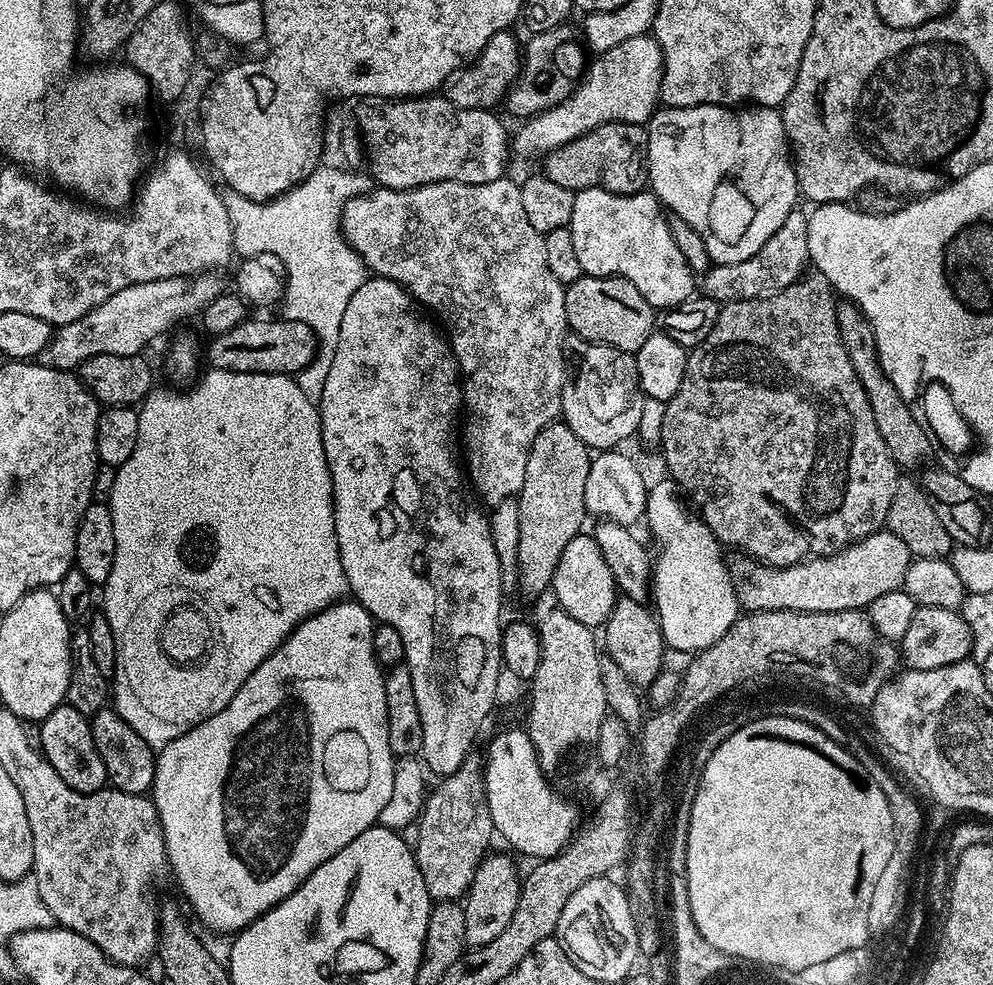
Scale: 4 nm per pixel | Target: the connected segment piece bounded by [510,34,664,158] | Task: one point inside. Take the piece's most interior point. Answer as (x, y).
(622, 86)

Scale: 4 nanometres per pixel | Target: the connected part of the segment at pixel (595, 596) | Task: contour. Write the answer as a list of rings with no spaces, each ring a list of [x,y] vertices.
[[[581,534],[570,538],[566,550],[562,550],[562,558],[558,558],[550,592],[556,595],[558,607],[570,614],[570,618],[578,618],[582,626],[596,630],[607,622],[610,610],[616,605],[618,589],[614,574],[610,574],[610,566],[606,566],[606,558],[602,558],[602,550],[598,550],[593,536]]]

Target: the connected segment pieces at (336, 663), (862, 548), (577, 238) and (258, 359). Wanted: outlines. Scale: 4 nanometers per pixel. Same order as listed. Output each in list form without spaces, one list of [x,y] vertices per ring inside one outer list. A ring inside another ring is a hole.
[[[337,602],[329,608],[323,608],[318,614],[303,620],[285,640],[278,650],[258,666],[242,682],[238,694],[218,714],[206,718],[186,734],[174,738],[165,748],[159,749],[156,757],[156,777],[150,789],[150,799],[156,805],[160,815],[162,834],[166,842],[168,867],[171,875],[176,875],[180,883],[180,892],[188,899],[190,907],[196,911],[196,916],[208,928],[216,932],[235,934],[250,922],[254,922],[262,914],[266,914],[278,902],[282,902],[326,858],[334,858],[342,846],[354,842],[358,834],[373,827],[379,815],[385,809],[393,793],[394,768],[397,757],[392,755],[388,741],[388,715],[386,714],[386,686],[384,685],[385,669],[376,660],[372,645],[372,630],[374,621],[364,607],[355,602]]]
[[[887,530],[872,532],[856,544],[843,548],[834,556],[809,558],[802,564],[792,564],[789,568],[773,568],[759,562],[749,563],[749,568],[735,581],[736,594],[740,598],[741,609],[748,612],[833,612],[834,610],[867,609],[882,594],[890,594],[903,589],[906,570],[914,557],[905,542],[897,534]]]
[[[584,188],[574,198],[574,214],[570,225],[574,234],[574,251],[578,253],[578,263],[586,276],[621,276],[626,282],[634,282],[642,293],[642,298],[657,310],[676,308],[682,302],[692,299],[694,274],[682,258],[682,250],[670,234],[668,216],[659,200],[651,191],[635,192],[632,196],[619,196],[601,188]]]
[[[244,320],[234,330],[218,334],[207,341],[208,360],[212,368],[231,372],[269,372],[270,374],[295,374],[301,372],[315,358],[317,350],[316,335],[306,322],[277,320]]]

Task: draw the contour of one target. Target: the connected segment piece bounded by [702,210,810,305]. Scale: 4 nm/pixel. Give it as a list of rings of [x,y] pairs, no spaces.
[[[793,210],[784,225],[765,242],[762,250],[746,258],[746,262],[713,264],[702,276],[703,295],[720,301],[721,305],[726,305],[735,300],[757,300],[759,296],[773,296],[786,290],[791,284],[797,283],[805,275],[810,264],[806,242],[808,212],[800,211]]]

